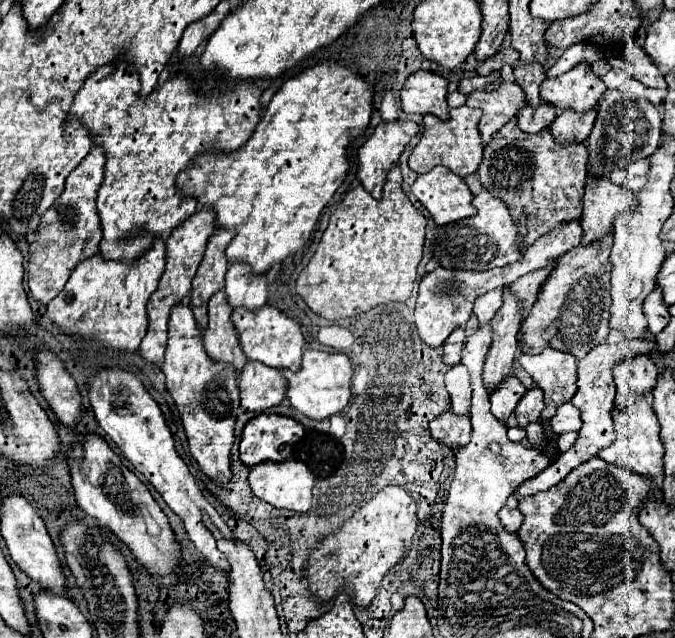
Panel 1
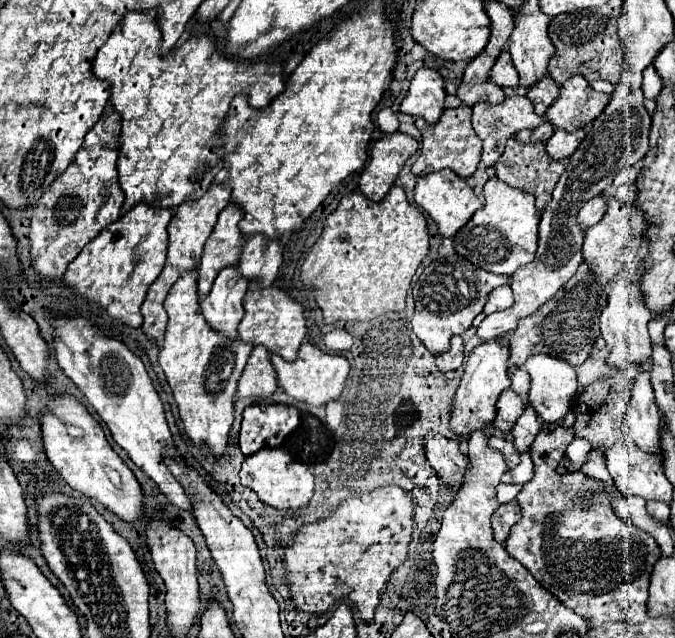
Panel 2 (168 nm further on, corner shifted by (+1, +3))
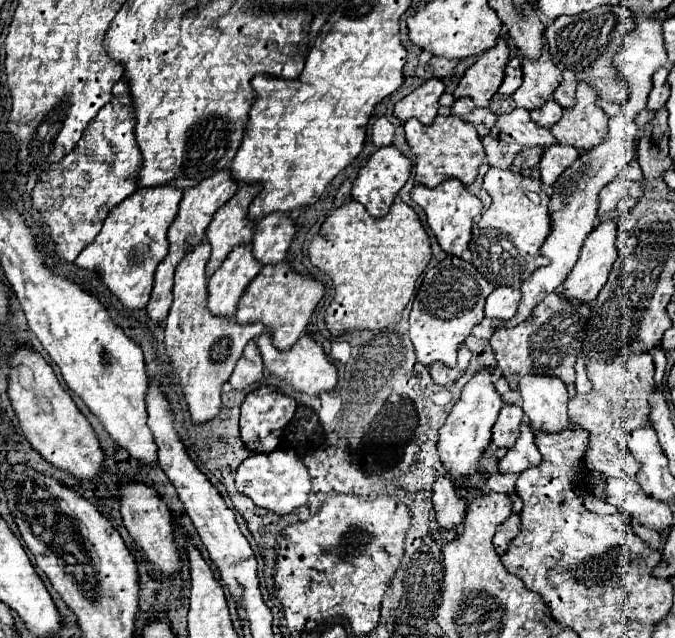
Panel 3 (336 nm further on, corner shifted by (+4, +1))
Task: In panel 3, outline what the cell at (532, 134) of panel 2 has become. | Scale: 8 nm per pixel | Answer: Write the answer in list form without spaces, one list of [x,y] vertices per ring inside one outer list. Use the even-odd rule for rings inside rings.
[[[536,146],[536,148],[528,148],[528,150],[522,150],[522,152],[516,156],[514,166],[516,166],[518,172],[530,170],[530,168],[538,166],[540,158],[542,158],[542,148],[538,148],[538,146]]]

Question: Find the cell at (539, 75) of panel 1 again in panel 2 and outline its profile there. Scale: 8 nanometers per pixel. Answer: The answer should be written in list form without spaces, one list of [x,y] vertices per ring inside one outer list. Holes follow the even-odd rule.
[[[543,76],[537,84],[533,84],[533,88],[527,88],[527,98],[533,102],[535,112],[539,116],[545,116],[549,104],[557,98],[557,94],[559,94],[559,86],[551,76]]]

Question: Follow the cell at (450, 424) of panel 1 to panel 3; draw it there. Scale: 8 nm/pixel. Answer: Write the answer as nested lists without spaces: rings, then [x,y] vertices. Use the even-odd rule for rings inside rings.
[[[440,476],[432,486],[432,504],[436,522],[442,530],[454,530],[466,516],[466,504],[456,494],[454,482],[448,476]]]

